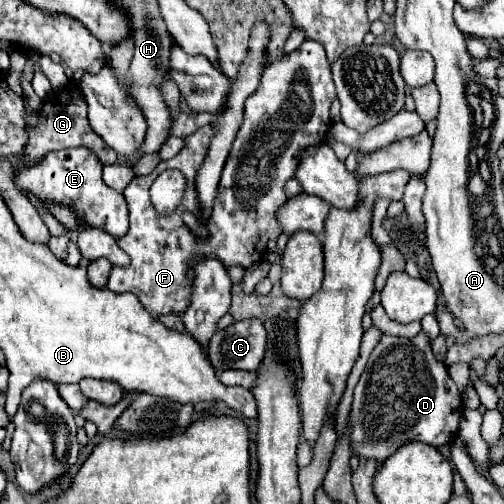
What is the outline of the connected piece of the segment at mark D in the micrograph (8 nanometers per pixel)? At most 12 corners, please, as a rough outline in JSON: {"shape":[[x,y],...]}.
{"shape":[[426,332],[384,334],[354,390],[352,450],[442,446],[464,400]]}

